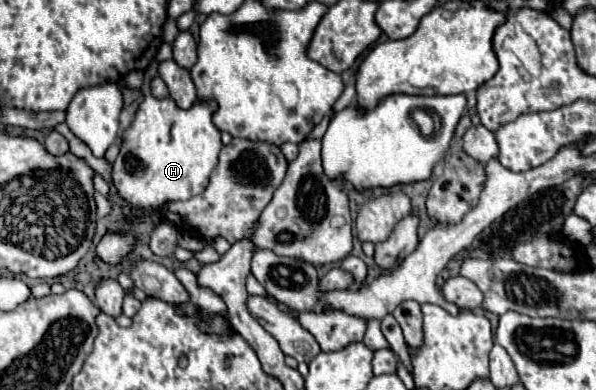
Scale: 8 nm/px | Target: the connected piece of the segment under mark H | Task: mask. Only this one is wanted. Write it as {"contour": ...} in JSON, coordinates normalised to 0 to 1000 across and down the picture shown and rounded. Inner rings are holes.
{"contour":[[[258,151],[242,185],[243,259],[227,310],[206,336],[206,377],[190,418],[190,474],[223,526],[223,541],[263,536],[280,515],[310,515],[341,495],[374,377],[371,336],[357,315],[357,295],[364,290],[357,254],[331,254],[320,279],[300,279],[287,249],[267,259],[253,244],[252,210],[263,192],[265,167]],[[230,413],[240,423],[230,423]]]}

